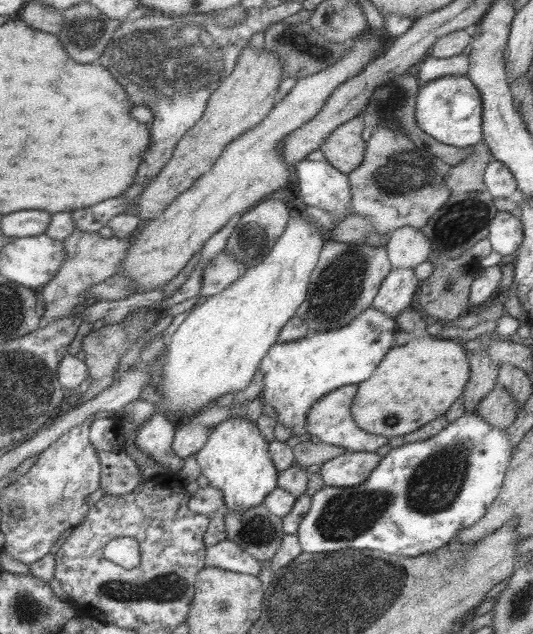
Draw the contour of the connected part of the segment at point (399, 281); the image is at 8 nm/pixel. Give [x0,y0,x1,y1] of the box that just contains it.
[371,268,420,318]

